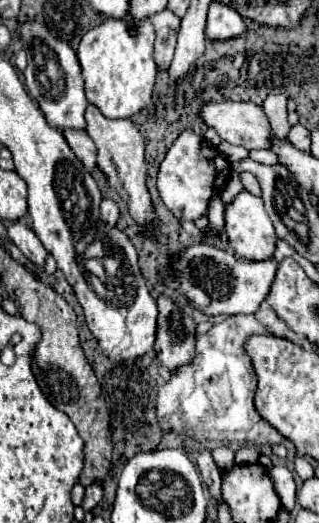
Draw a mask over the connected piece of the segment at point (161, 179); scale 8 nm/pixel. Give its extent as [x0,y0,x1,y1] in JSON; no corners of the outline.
[156,129,230,221]

